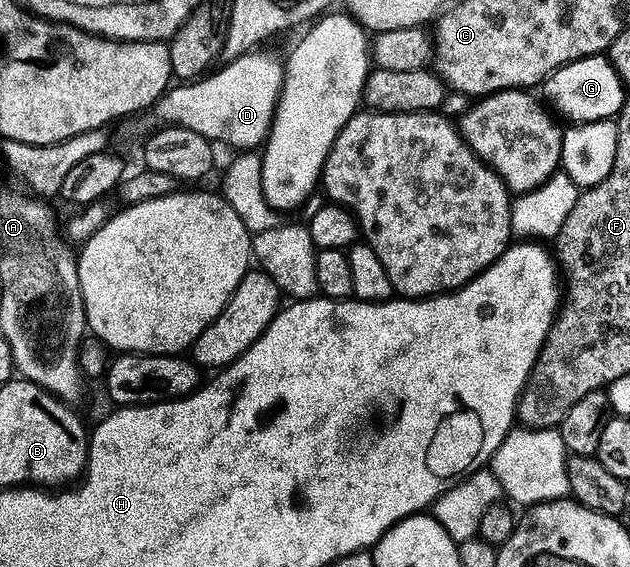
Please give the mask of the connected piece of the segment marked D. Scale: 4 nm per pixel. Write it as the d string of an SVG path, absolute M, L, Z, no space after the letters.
M264 51L244 55L198 81L173 87L156 104L157 125L194 130L213 143L222 142L240 152L259 149L272 130L286 69L282 60Z

